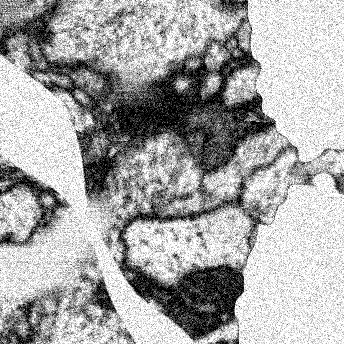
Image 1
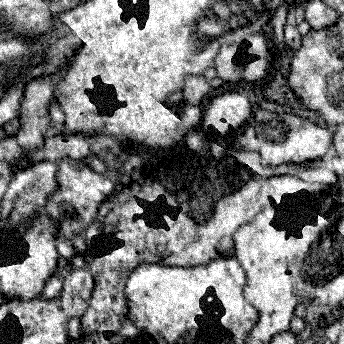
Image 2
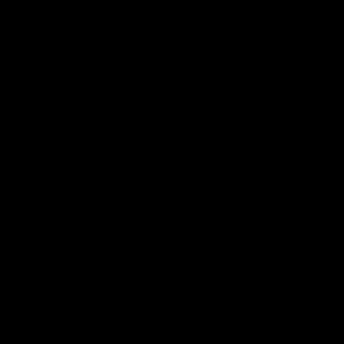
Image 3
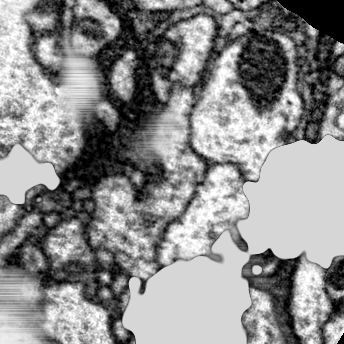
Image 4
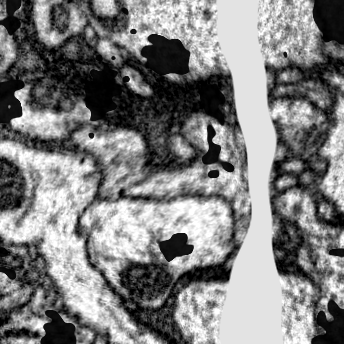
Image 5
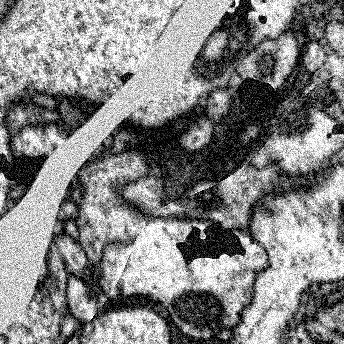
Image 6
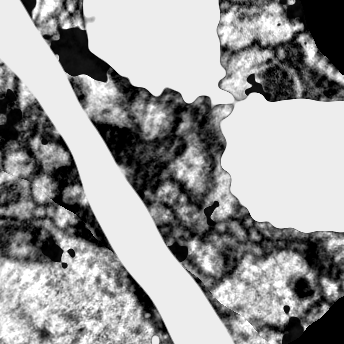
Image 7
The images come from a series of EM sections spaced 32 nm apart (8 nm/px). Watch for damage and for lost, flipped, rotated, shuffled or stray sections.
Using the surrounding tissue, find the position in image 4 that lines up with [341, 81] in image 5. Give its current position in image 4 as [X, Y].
[9, 265]

